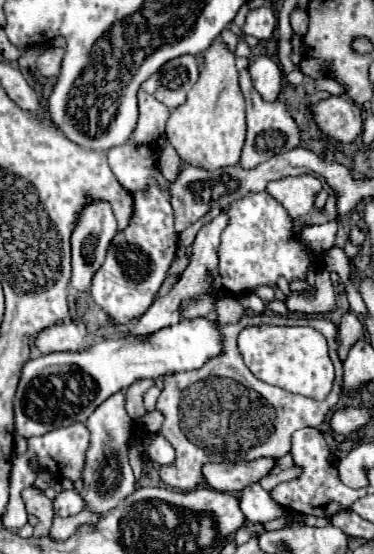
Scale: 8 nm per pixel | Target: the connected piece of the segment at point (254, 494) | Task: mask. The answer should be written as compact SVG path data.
M258 483L246 487L240 497L240 509L250 523L266 523L278 519L286 513L282 505L278 505L270 493L266 493Z

